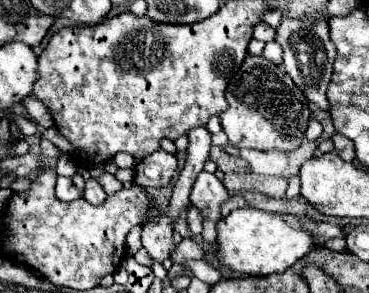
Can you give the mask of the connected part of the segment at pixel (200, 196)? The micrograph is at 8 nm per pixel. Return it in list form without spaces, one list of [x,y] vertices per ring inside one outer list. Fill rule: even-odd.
[[[202,170],[194,182],[192,194],[190,194],[190,202],[202,210],[204,214],[204,230],[202,230],[202,238],[210,244],[216,242],[216,222],[220,220],[220,204],[226,202],[230,198],[228,190],[224,188],[224,184],[212,174]]]

